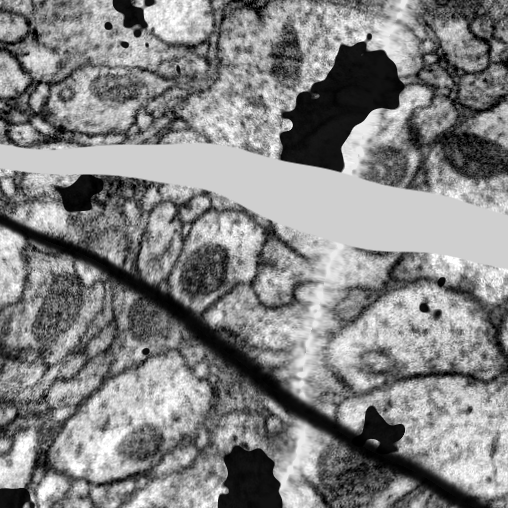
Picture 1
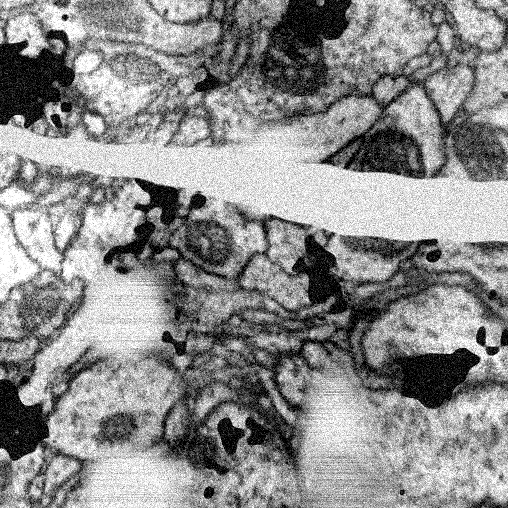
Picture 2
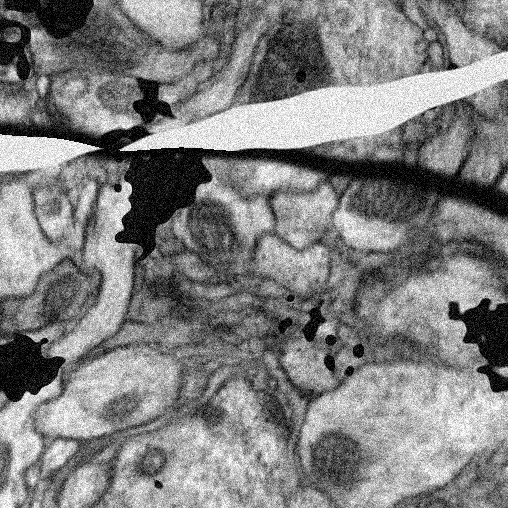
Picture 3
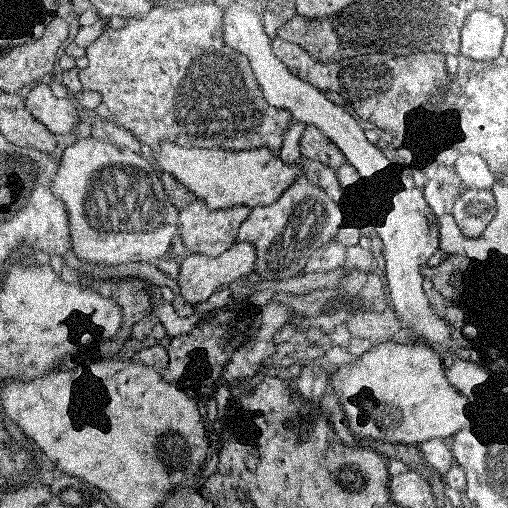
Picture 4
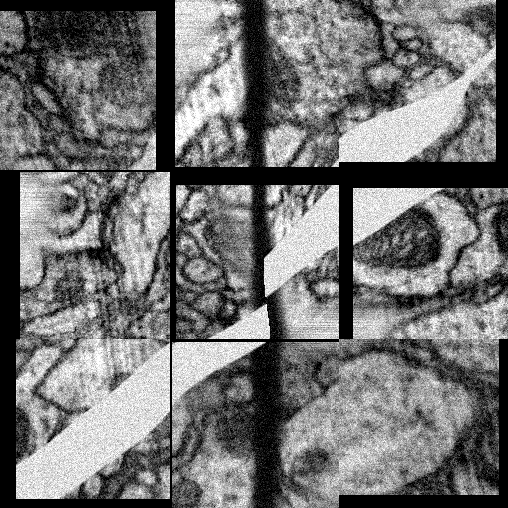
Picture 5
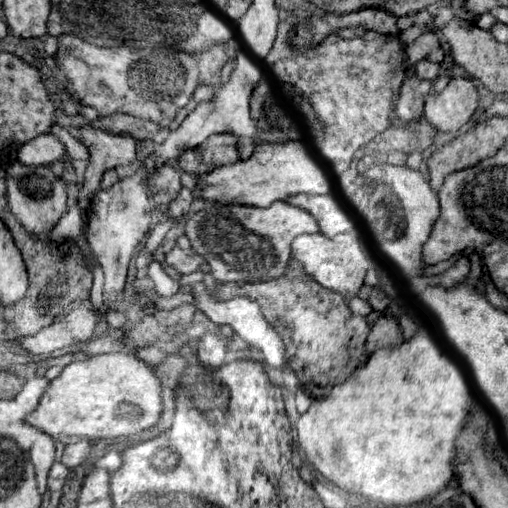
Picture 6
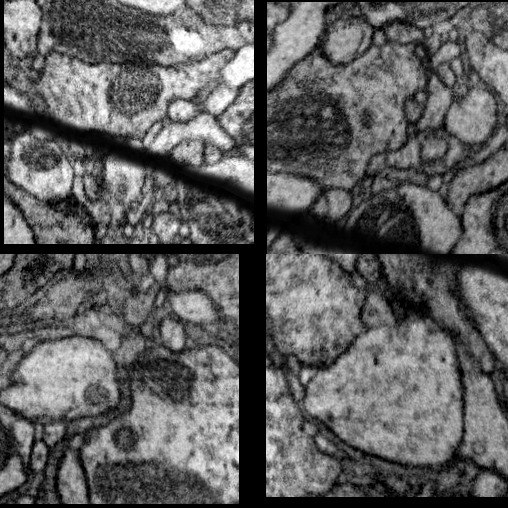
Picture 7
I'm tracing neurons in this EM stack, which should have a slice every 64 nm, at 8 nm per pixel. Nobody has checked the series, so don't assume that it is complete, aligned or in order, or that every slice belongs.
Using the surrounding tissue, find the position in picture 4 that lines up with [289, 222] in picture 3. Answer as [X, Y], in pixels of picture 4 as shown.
[226, 232]

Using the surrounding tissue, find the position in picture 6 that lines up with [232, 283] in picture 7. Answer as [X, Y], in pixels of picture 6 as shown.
[280, 300]

